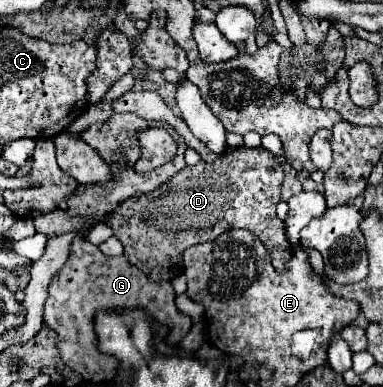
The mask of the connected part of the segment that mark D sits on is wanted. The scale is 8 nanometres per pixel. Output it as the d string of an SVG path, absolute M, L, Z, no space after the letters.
M235 148L213 164L199 162L177 172L153 192L127 198L101 222L113 228L131 264L145 272L151 282L173 280L183 272L183 250L215 240L231 228L245 228L265 244L273 266L283 270L293 256L293 246L285 236L285 224L277 218L275 206L281 202L283 168L265 148Z

